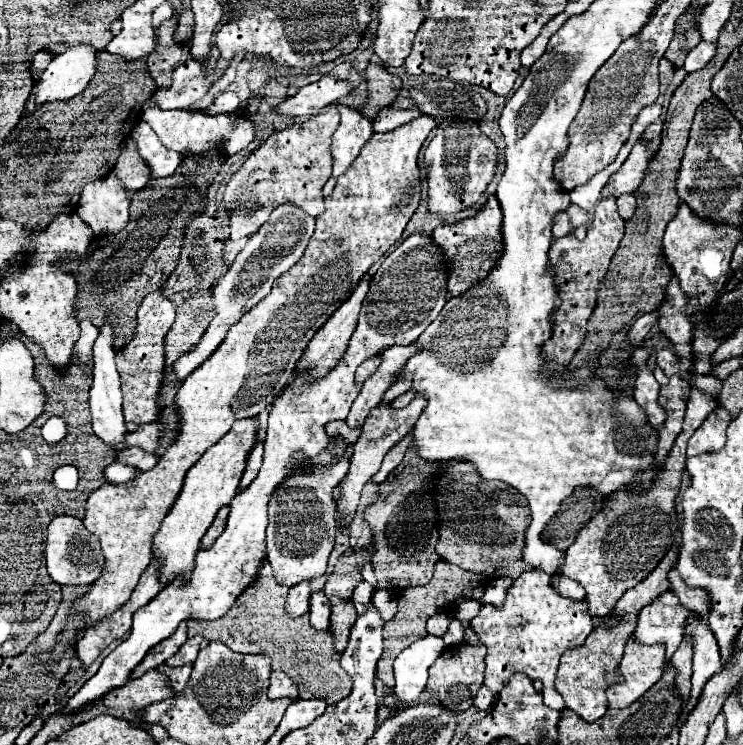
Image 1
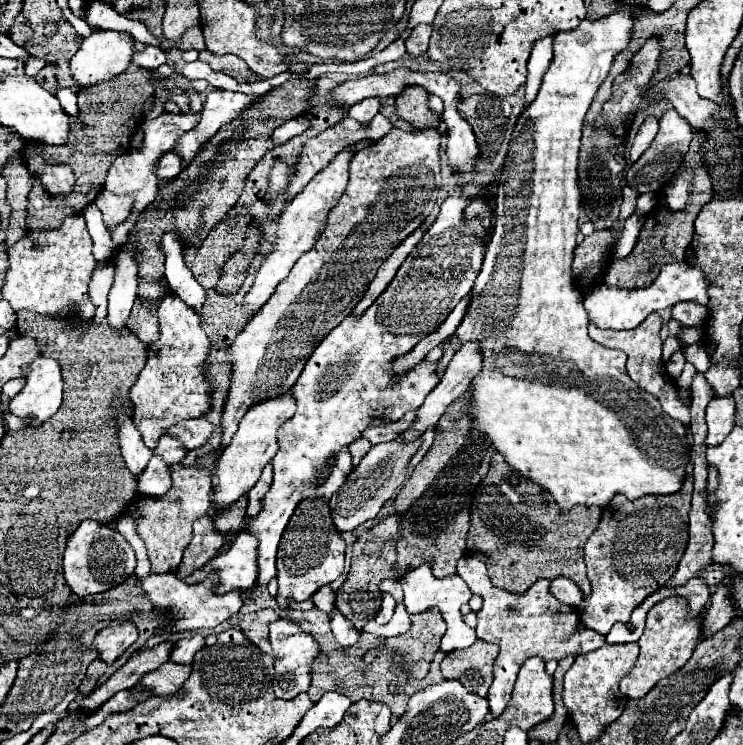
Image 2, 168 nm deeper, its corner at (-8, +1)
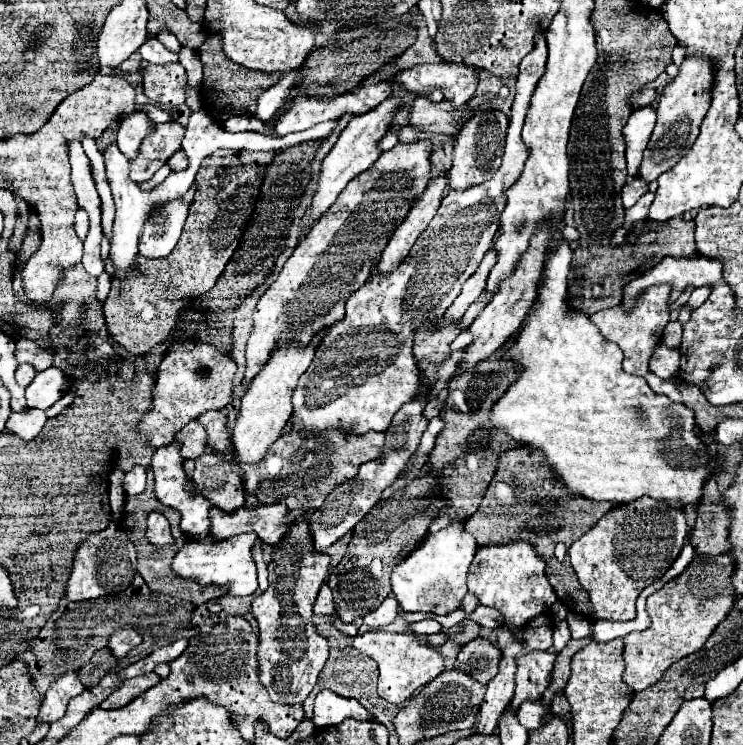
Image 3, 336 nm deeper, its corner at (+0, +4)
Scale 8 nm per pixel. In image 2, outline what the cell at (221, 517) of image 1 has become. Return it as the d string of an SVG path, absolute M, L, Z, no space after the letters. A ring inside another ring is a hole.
M242 497L242 501L236 501L234 505L228 505L226 509L222 509L218 513L218 517L214 519L214 527L218 529L218 533L232 533L236 529L240 529L244 517L246 517L246 497Z

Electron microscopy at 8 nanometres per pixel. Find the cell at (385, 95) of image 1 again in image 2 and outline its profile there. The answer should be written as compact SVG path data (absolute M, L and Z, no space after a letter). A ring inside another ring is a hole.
M408 85L394 99L396 99L396 105L394 105L396 113L404 121L408 121L412 127L424 127L424 125L438 125L440 123L440 117L428 109L428 103L426 103L428 93L424 87Z

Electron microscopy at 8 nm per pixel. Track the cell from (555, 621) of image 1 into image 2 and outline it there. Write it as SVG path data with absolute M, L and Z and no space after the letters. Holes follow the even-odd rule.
M462 557L458 561L458 575L466 581L466 585L482 595L484 605L478 611L478 625L476 635L482 641L496 643L500 647L500 653L494 661L494 681L488 691L488 703L492 717L502 715L510 701L510 693L514 689L514 677L522 663L530 657L540 657L542 661L550 659L564 659L570 655L584 655L590 653L606 643L604 635L594 633L594 629L580 629L580 615L574 607L556 601L556 597L550 593L550 579L538 579L532 583L524 593L512 593L506 589L492 587L486 565L478 557Z

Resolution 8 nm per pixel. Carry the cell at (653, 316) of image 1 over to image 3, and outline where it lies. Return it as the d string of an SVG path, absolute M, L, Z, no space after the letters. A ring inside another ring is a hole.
M700 286L700 288L696 288L696 290L692 292L692 296L690 296L688 304L690 304L692 308L702 306L702 304L706 302L706 298L710 296L710 292L712 292L712 286Z

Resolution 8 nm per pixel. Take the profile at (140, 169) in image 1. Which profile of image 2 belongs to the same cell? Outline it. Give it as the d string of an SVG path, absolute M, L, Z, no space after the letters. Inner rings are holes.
M168 151L168 153L164 153L164 155L156 161L154 173L156 173L156 177L158 177L160 181L168 181L168 179L176 177L176 175L182 171L182 167L184 167L184 163L178 161L178 157L176 157L174 153Z

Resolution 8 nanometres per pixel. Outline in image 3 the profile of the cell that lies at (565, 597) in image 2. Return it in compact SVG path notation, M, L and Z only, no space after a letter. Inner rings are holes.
M516 540L498 546L480 546L468 572L468 590L480 598L482 606L502 612L504 620L524 626L530 618L546 612L558 602L544 572L545 562L526 540Z

